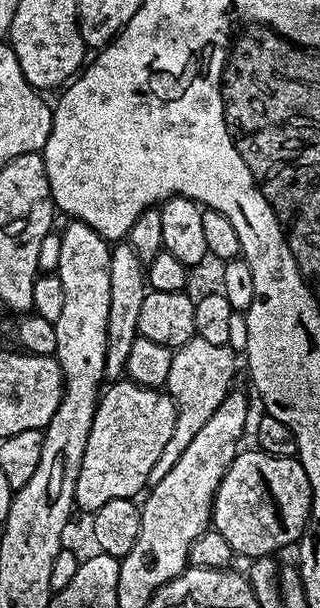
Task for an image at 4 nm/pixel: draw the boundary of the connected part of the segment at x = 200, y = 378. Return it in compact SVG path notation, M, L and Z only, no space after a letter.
M197 335L173 352L171 370L168 371L168 379L164 386L177 408L176 426L169 441L169 450L175 454L182 453L192 443L193 436L215 414L220 403L233 388L236 359L237 352L233 351L229 344L211 343Z

